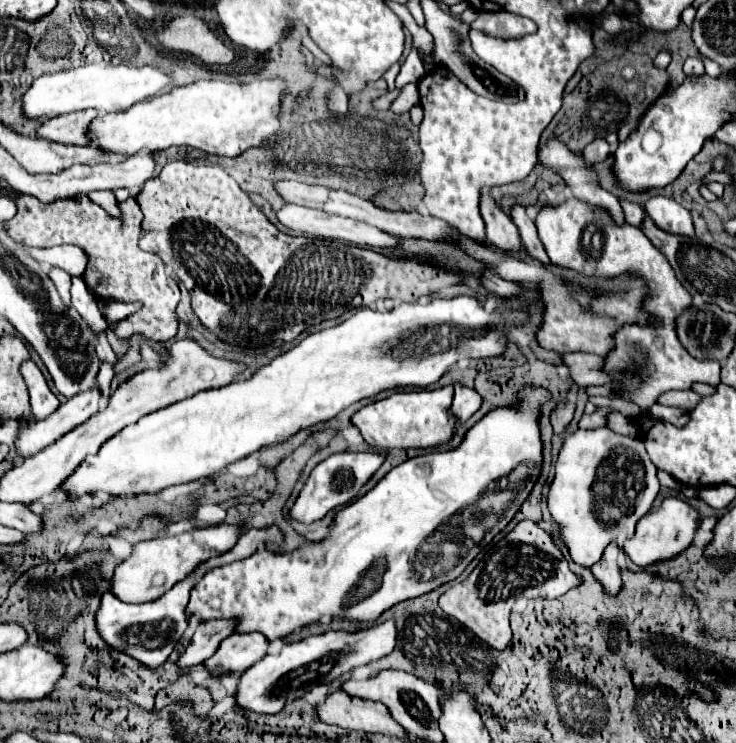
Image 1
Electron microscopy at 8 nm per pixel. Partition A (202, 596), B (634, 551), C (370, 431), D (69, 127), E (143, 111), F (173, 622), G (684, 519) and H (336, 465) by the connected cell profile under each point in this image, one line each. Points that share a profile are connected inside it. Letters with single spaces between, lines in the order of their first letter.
A
B G
C
D
E
F
H

